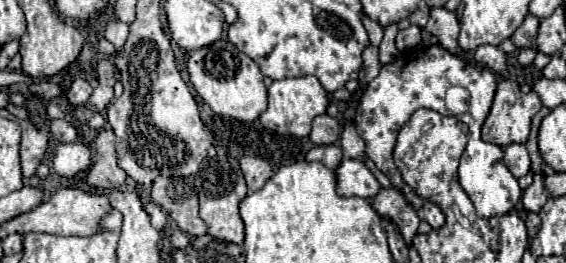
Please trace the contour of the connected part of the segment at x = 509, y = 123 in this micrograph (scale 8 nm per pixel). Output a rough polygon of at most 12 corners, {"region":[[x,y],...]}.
{"region":[[500,81],[482,139],[526,143],[542,101]]}

